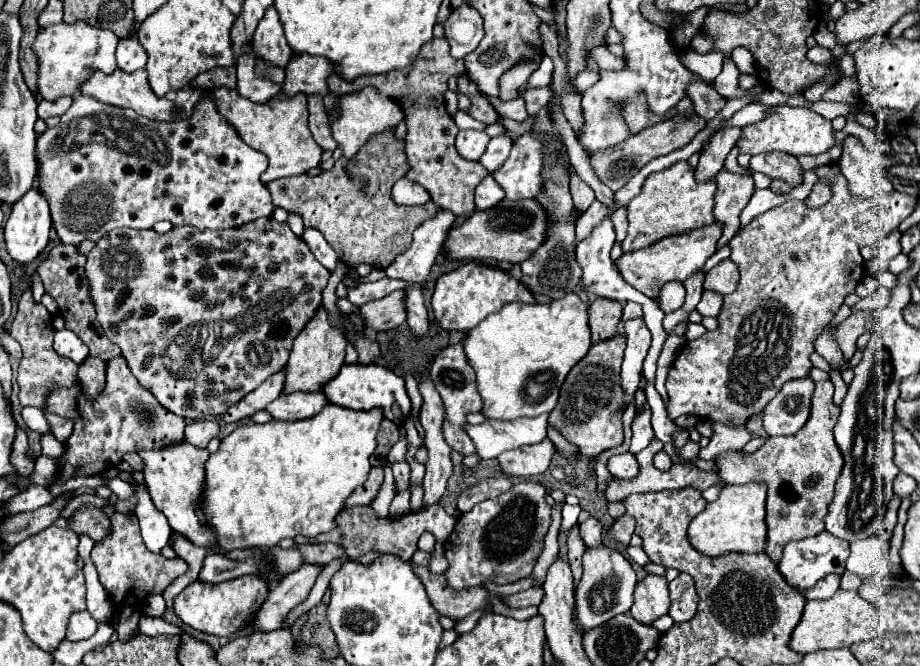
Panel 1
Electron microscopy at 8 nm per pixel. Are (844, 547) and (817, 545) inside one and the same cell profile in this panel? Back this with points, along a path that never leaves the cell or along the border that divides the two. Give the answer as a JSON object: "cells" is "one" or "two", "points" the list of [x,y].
{"cells":"one","points":[[834,544]]}

